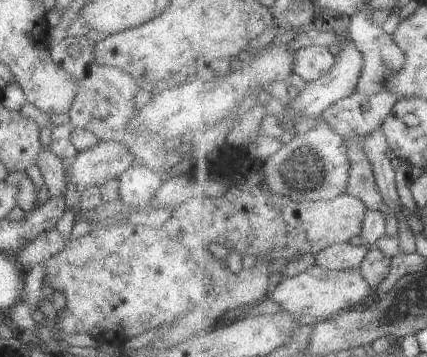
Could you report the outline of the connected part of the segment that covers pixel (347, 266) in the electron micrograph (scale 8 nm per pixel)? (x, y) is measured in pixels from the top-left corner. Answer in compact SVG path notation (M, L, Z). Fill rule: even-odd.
M349 242L333 244L315 253L315 264L330 270L352 270L360 268L370 247L365 244L353 246Z

